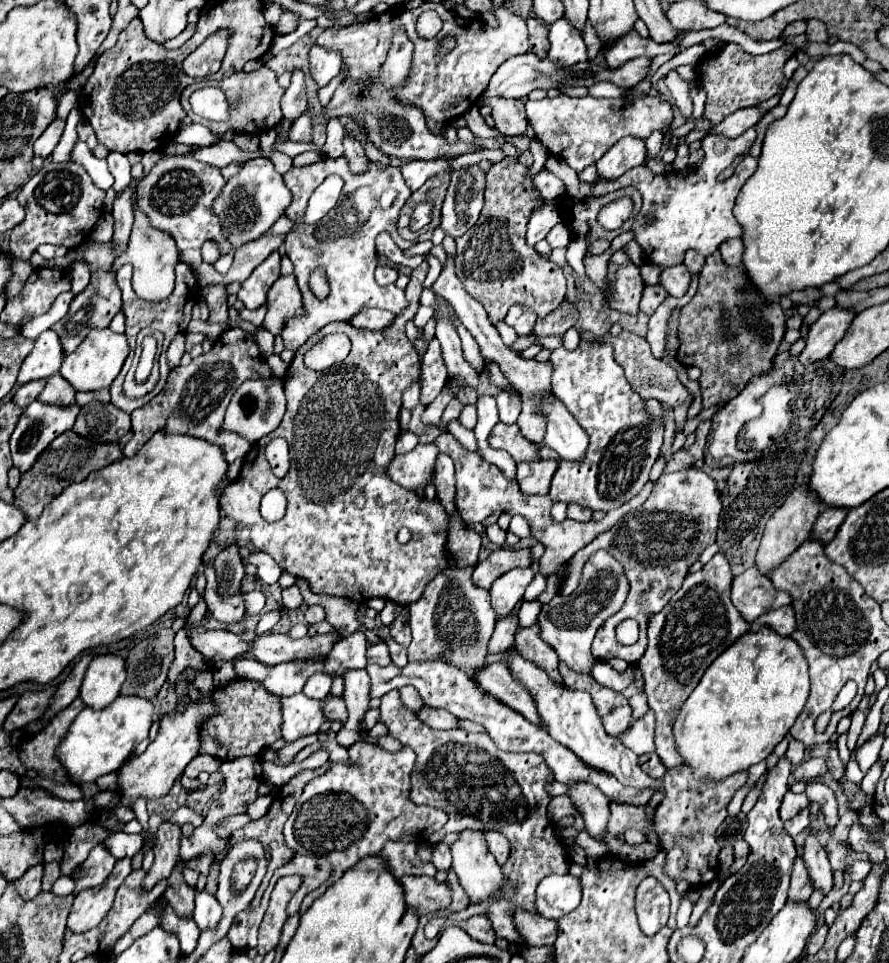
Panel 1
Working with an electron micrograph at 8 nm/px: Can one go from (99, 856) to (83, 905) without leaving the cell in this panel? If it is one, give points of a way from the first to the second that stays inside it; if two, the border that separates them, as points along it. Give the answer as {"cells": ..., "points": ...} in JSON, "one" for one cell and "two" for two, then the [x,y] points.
{"cells":"two","points":[[75,897],[84,890],[99,888],[112,873],[117,861]]}

